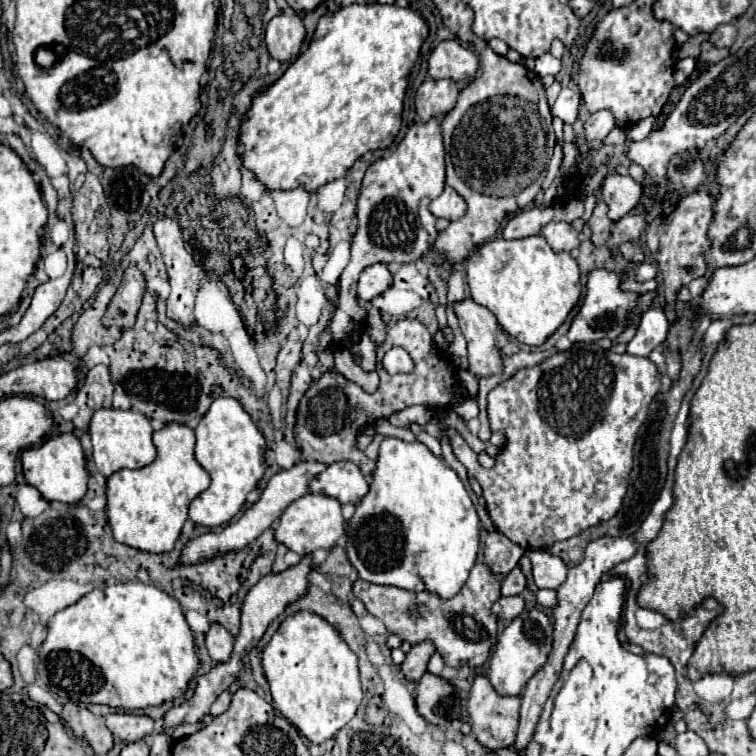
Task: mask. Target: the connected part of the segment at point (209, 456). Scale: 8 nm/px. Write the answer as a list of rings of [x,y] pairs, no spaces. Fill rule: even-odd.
[[[219,397],[211,403],[195,429],[195,459],[209,473],[211,485],[191,501],[189,519],[203,527],[219,527],[229,523],[245,505],[247,495],[257,487],[265,473],[265,439],[249,413],[231,397]]]

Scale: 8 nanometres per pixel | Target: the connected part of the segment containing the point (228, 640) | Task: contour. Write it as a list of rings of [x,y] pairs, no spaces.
[[[213,623],[211,629],[209,629],[209,633],[205,635],[207,651],[209,651],[209,655],[211,655],[211,659],[215,663],[227,663],[231,659],[233,641],[235,641],[233,635],[225,627],[221,627],[217,623]]]

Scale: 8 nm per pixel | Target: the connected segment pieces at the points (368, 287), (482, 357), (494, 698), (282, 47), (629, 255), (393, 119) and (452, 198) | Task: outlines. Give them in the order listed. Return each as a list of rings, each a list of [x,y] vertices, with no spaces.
[[[377,263],[371,267],[365,267],[361,277],[359,277],[359,297],[363,301],[373,301],[375,297],[379,297],[383,291],[387,291],[393,283],[393,275],[389,273],[387,265]]]
[[[473,299],[455,305],[459,327],[467,339],[469,371],[475,379],[491,377],[503,371],[503,355],[497,347],[499,323],[491,311],[477,305]]]
[[[477,675],[471,687],[471,697],[467,705],[467,713],[471,719],[471,731],[473,737],[489,751],[499,751],[499,749],[509,749],[515,743],[517,737],[517,727],[519,727],[519,697],[501,697],[495,693],[491,687],[489,679],[483,675]]]
[[[277,15],[269,21],[265,29],[265,43],[269,49],[269,55],[281,63],[295,59],[301,53],[301,45],[305,41],[305,27],[303,21],[293,15]]]
[[[621,243],[621,245],[619,245],[619,251],[621,251],[623,257],[629,259],[629,261],[635,261],[635,263],[643,261],[643,253],[641,253],[641,251],[637,249],[637,245],[633,245],[633,243]]]
[[[367,3],[367,5],[349,5],[343,7],[339,11],[335,11],[333,15],[323,15],[319,19],[317,31],[313,35],[313,41],[309,45],[309,49],[305,53],[301,53],[291,65],[289,69],[283,73],[281,79],[277,79],[275,85],[271,85],[269,89],[265,89],[263,93],[255,95],[253,105],[241,125],[241,145],[243,145],[243,167],[255,171],[257,179],[261,183],[267,185],[269,191],[275,189],[295,189],[297,185],[301,185],[301,177],[311,177],[309,183],[305,183],[307,191],[317,191],[321,185],[343,177],[351,165],[363,157],[367,151],[377,151],[377,149],[387,149],[401,127],[401,113],[403,113],[403,101],[405,101],[405,93],[407,93],[407,83],[409,83],[409,73],[415,67],[415,61],[419,57],[421,45],[425,43],[425,39],[429,37],[429,25],[427,21],[421,17],[419,11],[411,9],[411,7],[399,7],[399,5],[381,5],[381,3]]]
[[[445,187],[445,191],[431,201],[431,213],[435,217],[443,217],[443,219],[449,219],[449,221],[457,221],[465,215],[467,211],[467,203],[465,199],[453,189],[453,187]]]

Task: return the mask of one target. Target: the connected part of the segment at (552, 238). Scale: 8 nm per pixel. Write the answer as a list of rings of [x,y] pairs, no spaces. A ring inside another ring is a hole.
[[[549,223],[547,227],[543,227],[541,235],[555,253],[571,253],[579,247],[579,233],[571,227],[571,223]]]

